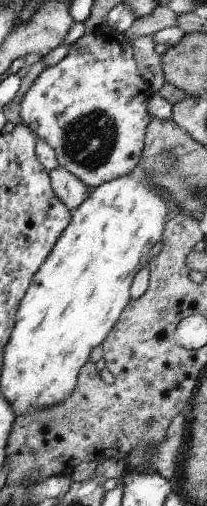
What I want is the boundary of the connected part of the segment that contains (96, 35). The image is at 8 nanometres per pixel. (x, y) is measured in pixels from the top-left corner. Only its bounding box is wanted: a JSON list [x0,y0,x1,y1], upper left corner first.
[19,25,151,189]

